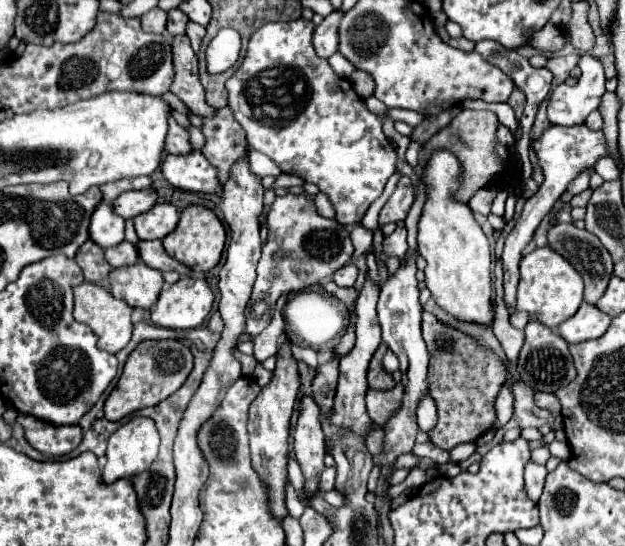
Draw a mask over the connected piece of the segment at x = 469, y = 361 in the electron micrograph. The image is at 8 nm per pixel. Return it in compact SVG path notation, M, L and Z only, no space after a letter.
M430 312L422 316L422 336L430 352L430 396L438 406L438 424L428 432L430 440L444 450L452 450L464 442L476 442L484 432L494 428L494 400L506 382L506 366L492 350L480 346L472 336L440 322Z

